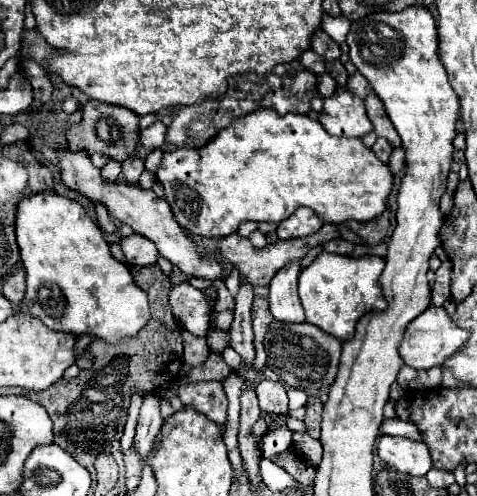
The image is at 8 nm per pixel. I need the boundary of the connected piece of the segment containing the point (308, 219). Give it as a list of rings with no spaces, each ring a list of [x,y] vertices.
[[[297,208],[289,220],[283,220],[283,224],[277,226],[277,236],[281,240],[291,238],[305,238],[315,234],[323,226],[323,220],[311,210],[311,208]]]

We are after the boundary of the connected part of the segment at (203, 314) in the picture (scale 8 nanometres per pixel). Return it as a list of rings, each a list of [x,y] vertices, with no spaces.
[[[181,282],[171,288],[169,302],[175,314],[175,320],[195,336],[203,336],[209,326],[209,314],[217,302],[217,296],[207,298],[201,290],[195,290],[191,284]]]

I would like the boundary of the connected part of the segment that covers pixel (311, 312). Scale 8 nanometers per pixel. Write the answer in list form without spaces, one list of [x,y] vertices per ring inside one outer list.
[[[329,252],[319,254],[317,260],[299,274],[299,298],[305,308],[307,322],[319,326],[341,342],[353,338],[355,324],[363,314],[371,310],[385,310],[387,306],[379,286],[381,272],[383,258],[379,256],[347,258]]]

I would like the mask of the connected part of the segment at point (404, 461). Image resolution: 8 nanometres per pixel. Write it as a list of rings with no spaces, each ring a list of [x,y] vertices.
[[[383,436],[379,438],[377,452],[387,466],[411,476],[425,476],[433,468],[429,448],[423,442],[413,442],[397,436]]]

